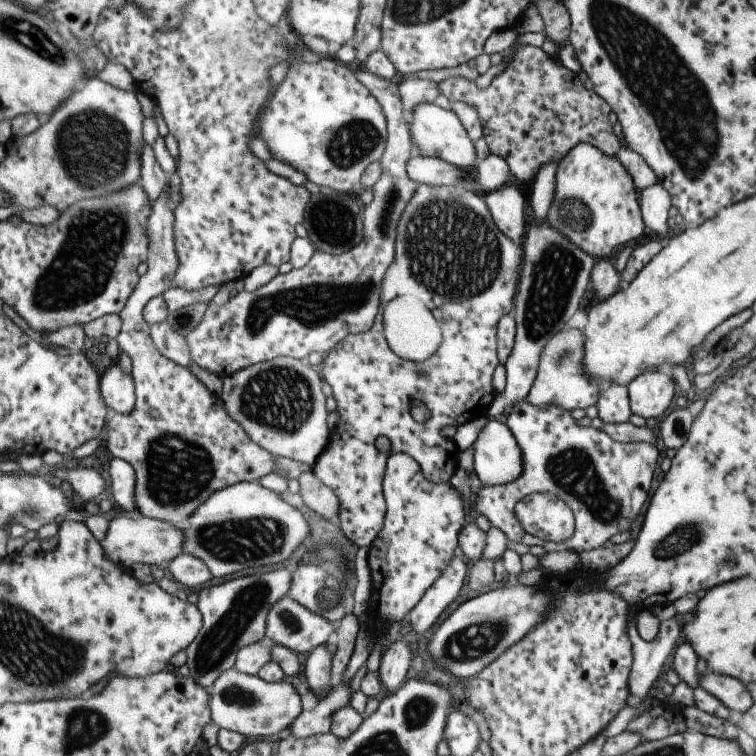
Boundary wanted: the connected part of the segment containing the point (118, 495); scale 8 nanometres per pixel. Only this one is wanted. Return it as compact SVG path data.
M112 457L108 474L111 479L111 499L125 512L133 512L135 510L135 502L133 502L133 486L135 486L133 468L128 462Z

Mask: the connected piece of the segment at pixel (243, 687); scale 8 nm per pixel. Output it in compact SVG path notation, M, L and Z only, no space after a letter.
M234 667L219 674L217 680L213 680L211 688L210 722L219 729L241 734L246 740L266 740L267 736L273 736L287 728L302 711L299 695L288 681L265 682L256 674L243 674Z

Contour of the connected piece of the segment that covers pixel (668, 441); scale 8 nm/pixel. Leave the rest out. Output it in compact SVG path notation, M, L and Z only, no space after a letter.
M677 408L664 415L659 426L661 444L664 444L665 448L677 450L685 442L692 422L691 414L687 408Z

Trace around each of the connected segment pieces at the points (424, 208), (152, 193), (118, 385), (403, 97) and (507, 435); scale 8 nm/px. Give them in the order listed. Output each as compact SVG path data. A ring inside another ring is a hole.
M415 183L415 190L413 190L413 196L410 196L401 212L397 226L396 236L394 242L394 258L393 262L389 264L383 278L379 284L379 302L377 308L377 314L375 315L373 324L367 332L348 334L343 340L340 340L330 351L327 351L321 362L321 376L323 380L327 382L331 389L331 396L335 400L336 411L339 415L339 423L336 428L331 429L329 432L329 442L325 446L325 450L321 452L319 458L315 461L315 464L311 467L311 471L317 477L319 482L322 482L329 490L333 491L333 494L337 496L339 500L339 514L337 514L336 523L339 524L343 534L357 546L368 547L372 540L379 534L379 530L383 526L384 521L384 498L381 491L382 476L384 475L386 460L389 454L405 453L417 462L420 466L423 478L428 480L430 483L445 483L451 478L451 474L455 472L455 468L458 468L457 459L459 450L456 444L453 444L451 438L443 437L440 431L449 424L460 425L469 420L477 420L481 416L487 416L488 408L493 400L495 390L491 386L491 379L495 367L499 364L497 356L495 356L495 326L503 315L509 315L513 309L513 294L517 288L517 278L519 277L519 268L521 265L521 258L523 258L523 252L521 252L521 244L513 244L509 238L503 236L498 228L495 228L495 224L491 222L491 215L487 206L485 206L485 200L483 196L478 196L469 190L465 190L462 186L433 186L425 185L421 183ZM419 290L421 290L421 298L425 298L425 294L431 294L431 302L429 302L429 309L435 318L441 322L441 346L437 347L437 350L427 360L406 362L403 359L395 356L391 349L387 346L386 340L383 338L382 331L382 312L384 306L393 300L396 296L413 295L417 298L419 296ZM415 399L419 400L427 410L429 410L429 418L423 422L423 424L417 424L411 418L409 410L406 408L406 400ZM379 436L385 436L389 440L389 454L385 452L379 452L375 448L375 440Z
M145 142L141 148L141 154L139 154L139 166L140 176L137 181L141 184L147 200L152 205L157 200L157 196L159 196L159 192L165 186L169 176L157 164L152 146Z
M117 360L98 375L98 385L99 396L110 413L129 414L133 410L133 380L119 368Z
M413 75L405 76L404 79L401 84L397 85L397 92L399 92L399 102L401 102L405 124L409 125L413 108L421 102L432 103L439 95L439 90L437 90L437 83L428 79L414 78Z
M488 420L473 446L472 474L481 486L501 486L521 476L521 450L506 424Z

